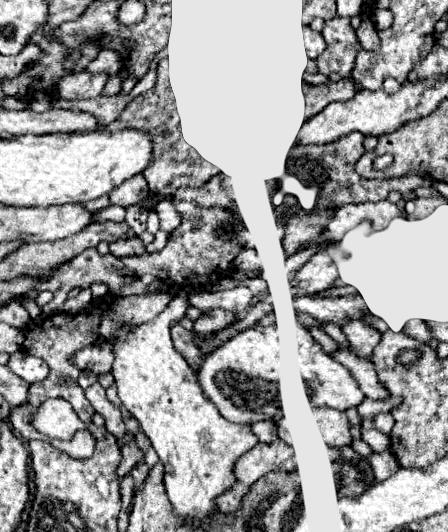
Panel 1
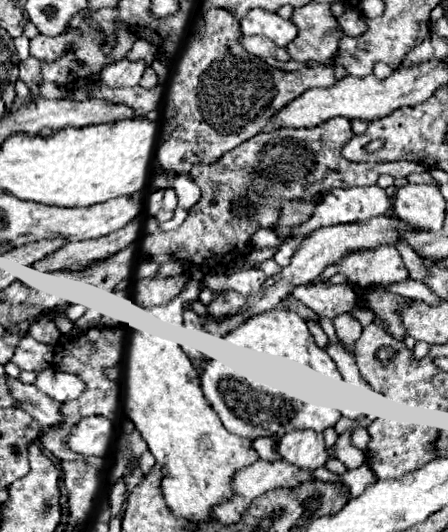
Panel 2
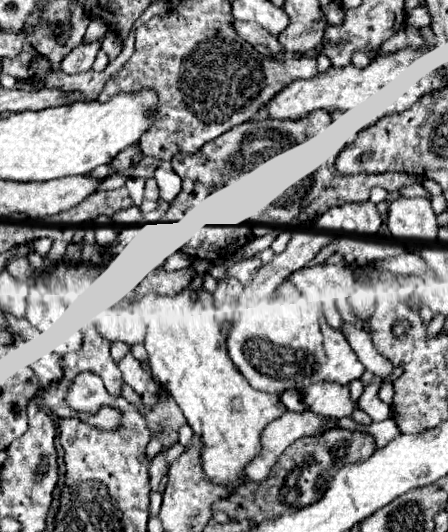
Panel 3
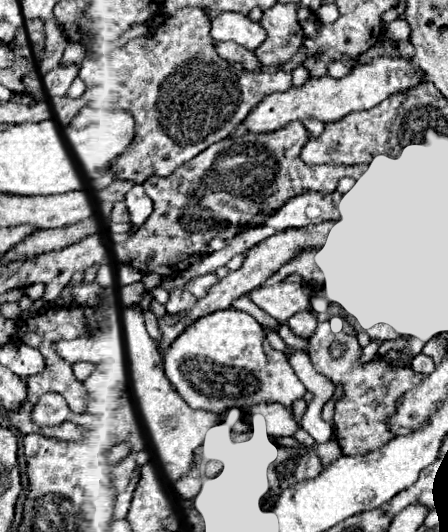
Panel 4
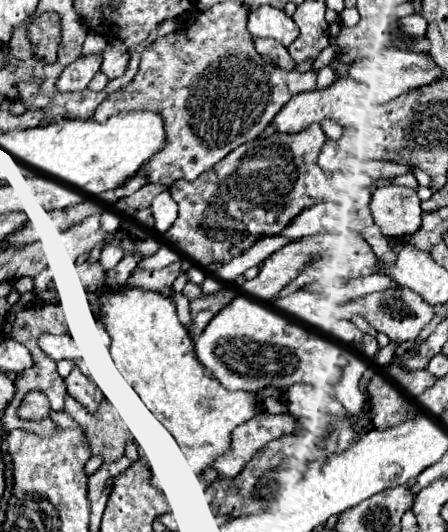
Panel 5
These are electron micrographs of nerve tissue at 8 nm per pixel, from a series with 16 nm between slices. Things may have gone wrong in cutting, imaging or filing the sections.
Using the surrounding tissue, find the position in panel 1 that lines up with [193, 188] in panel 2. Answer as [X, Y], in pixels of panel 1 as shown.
[175, 214]

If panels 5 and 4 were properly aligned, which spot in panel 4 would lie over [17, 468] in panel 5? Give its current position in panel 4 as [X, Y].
[35, 470]

